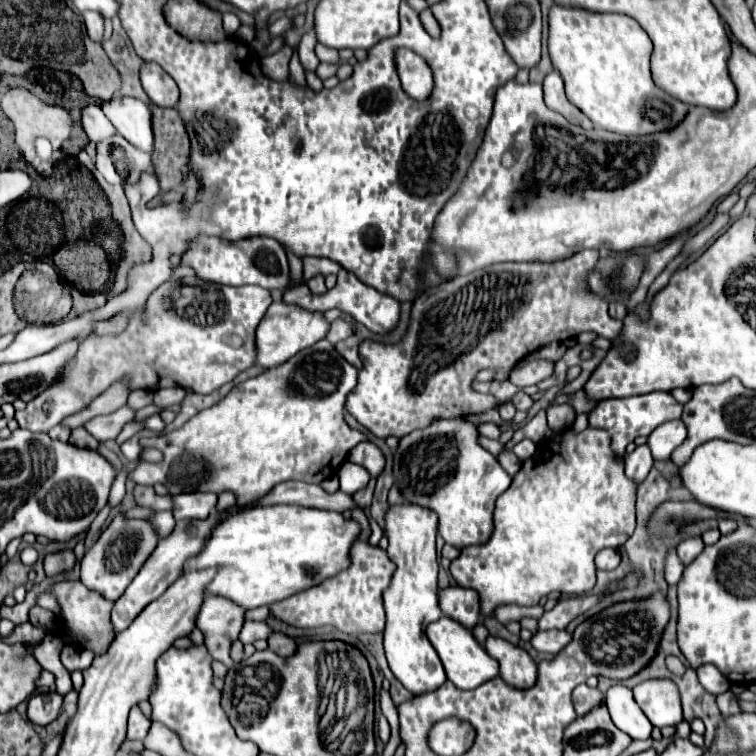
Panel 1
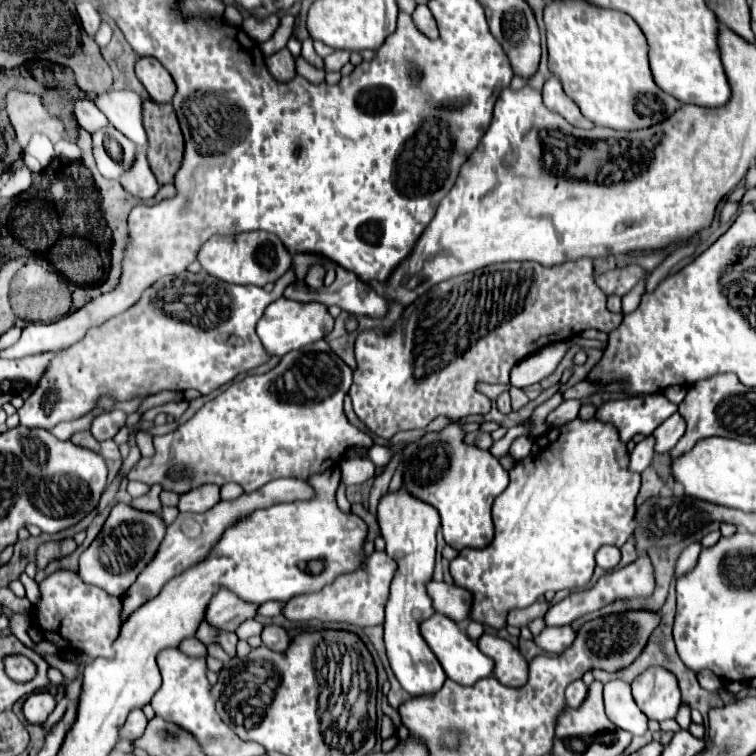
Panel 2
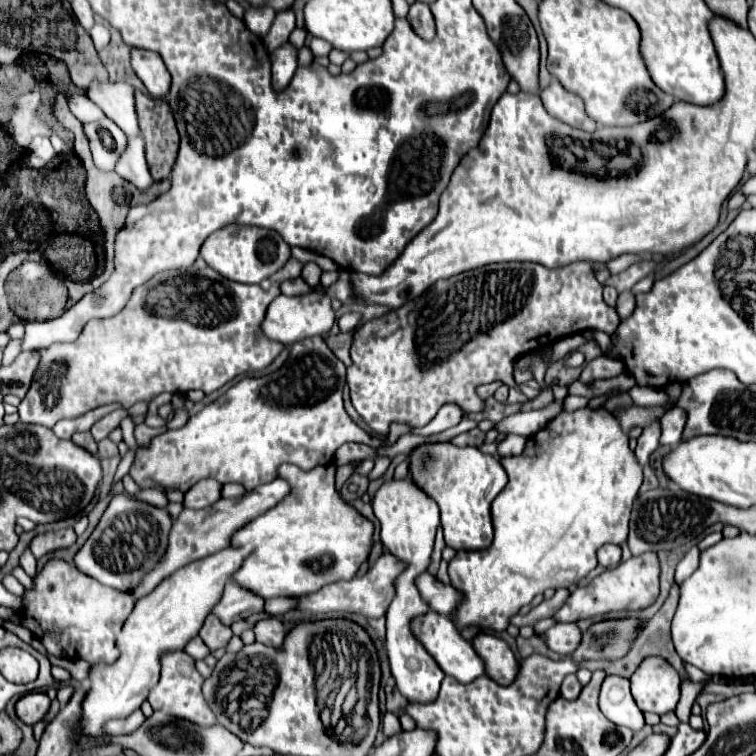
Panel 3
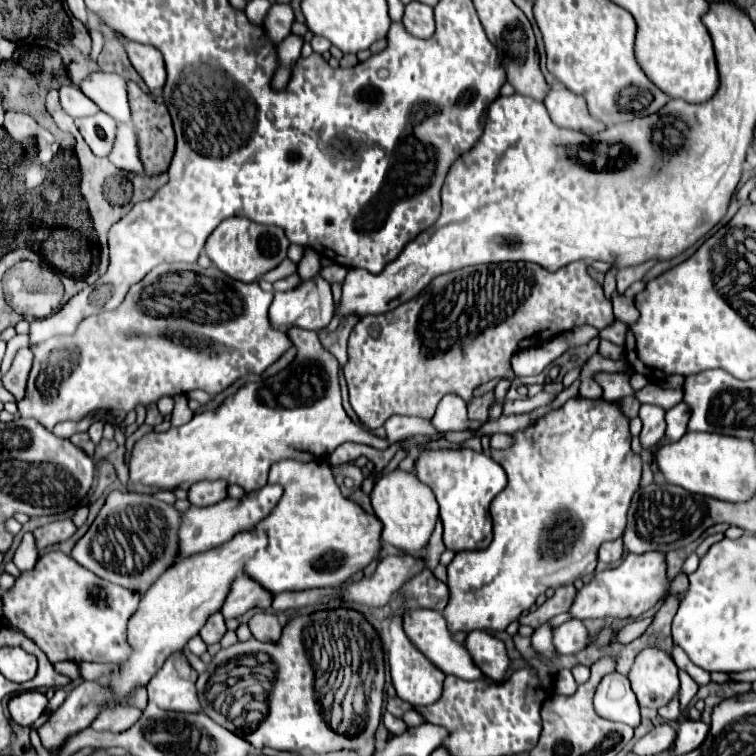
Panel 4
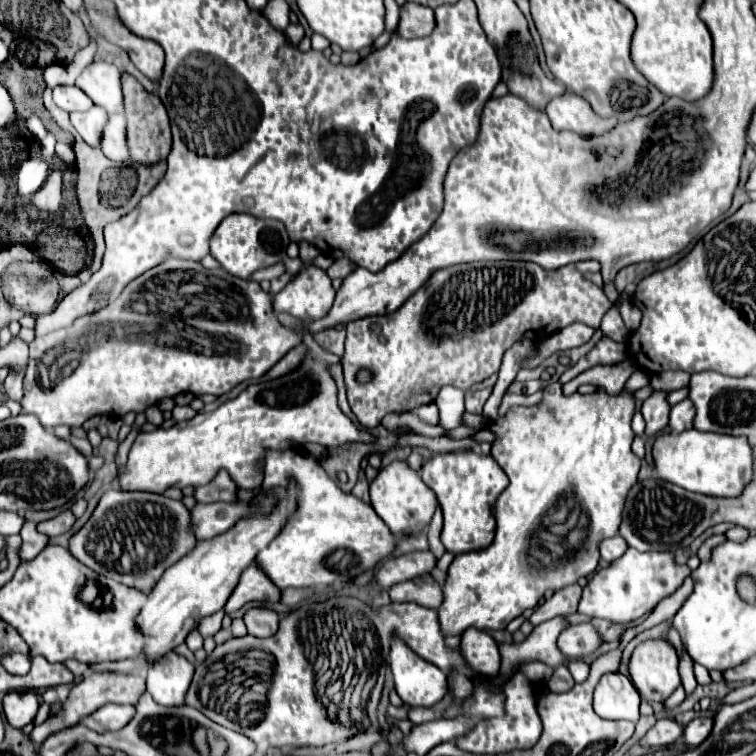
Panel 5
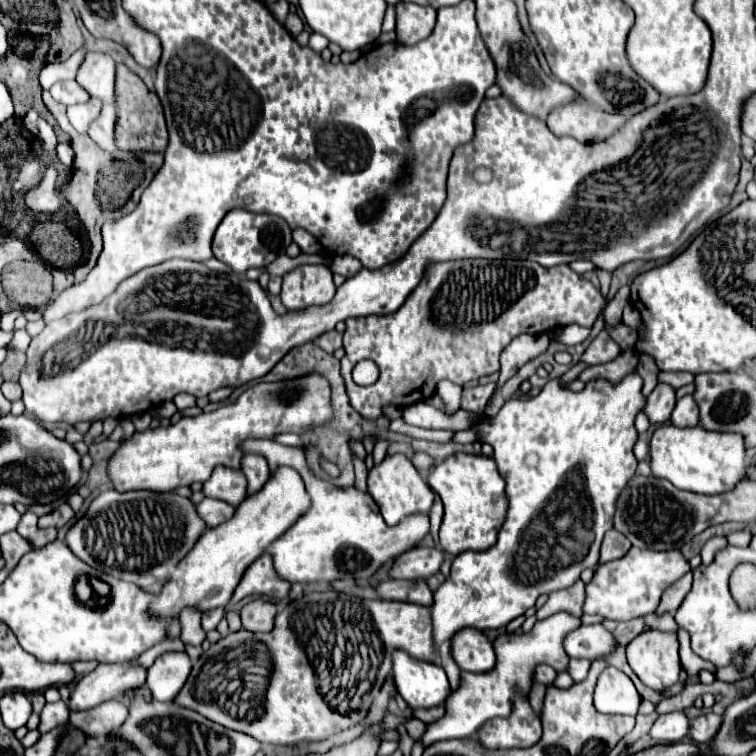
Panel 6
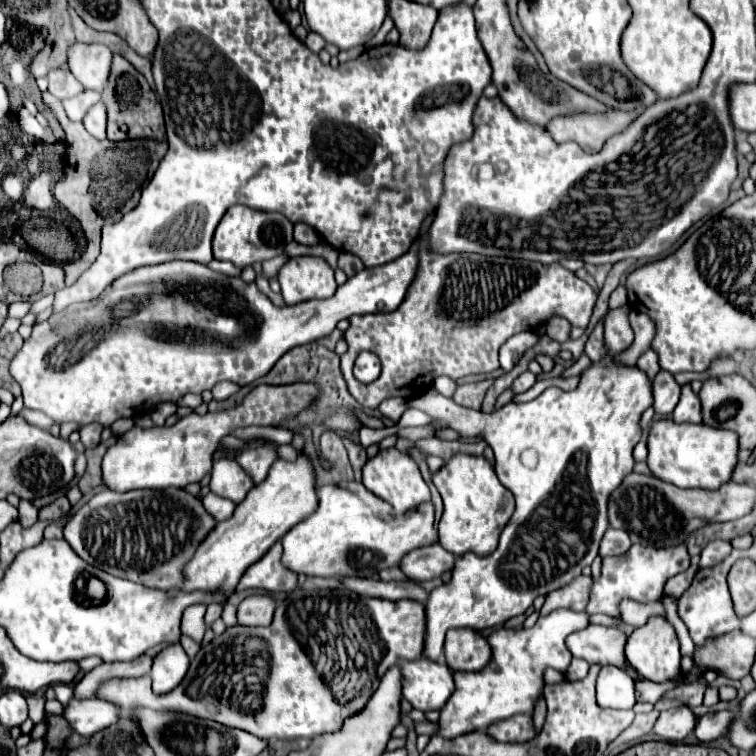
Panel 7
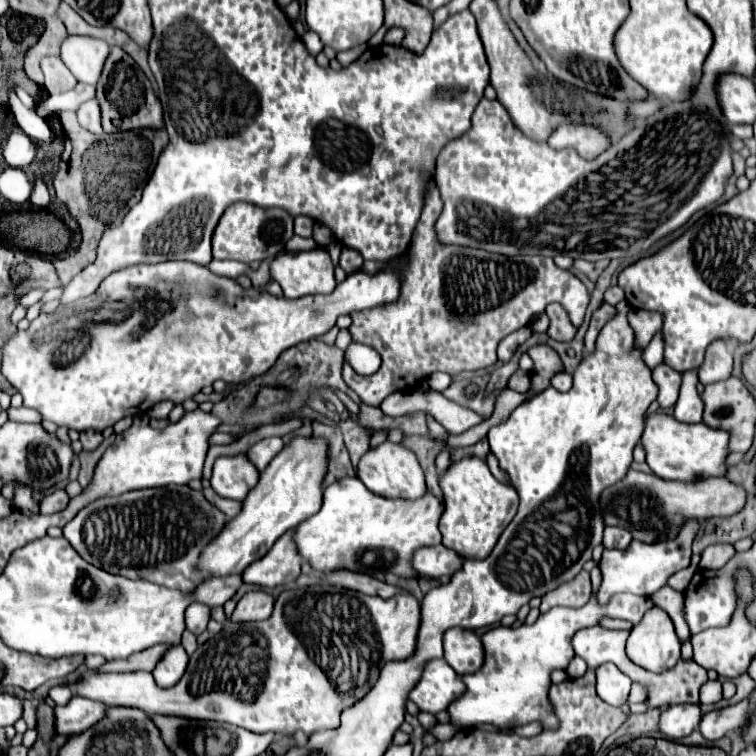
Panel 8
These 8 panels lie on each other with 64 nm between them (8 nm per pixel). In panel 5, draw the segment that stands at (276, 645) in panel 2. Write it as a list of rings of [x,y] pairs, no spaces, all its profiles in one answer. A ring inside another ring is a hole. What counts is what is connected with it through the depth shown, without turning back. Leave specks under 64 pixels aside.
[[[254,606],[254,608],[246,610],[246,614],[244,614],[244,624],[248,628],[248,634],[258,636],[258,638],[276,634],[278,620],[280,620],[278,614],[268,606]]]

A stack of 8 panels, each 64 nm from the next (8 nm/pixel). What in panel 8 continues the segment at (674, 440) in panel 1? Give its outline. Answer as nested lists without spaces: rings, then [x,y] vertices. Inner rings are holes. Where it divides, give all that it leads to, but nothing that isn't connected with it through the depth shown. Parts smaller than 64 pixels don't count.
[[[688,370],[682,374],[682,388],[680,388],[680,396],[674,408],[674,418],[682,420],[682,422],[702,422],[702,412],[704,412],[704,404],[696,392],[696,384],[698,384],[698,370]]]

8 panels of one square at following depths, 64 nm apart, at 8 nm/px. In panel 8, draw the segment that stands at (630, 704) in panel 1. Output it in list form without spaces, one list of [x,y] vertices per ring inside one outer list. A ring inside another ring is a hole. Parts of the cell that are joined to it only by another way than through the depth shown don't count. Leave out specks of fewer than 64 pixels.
[[[608,662],[596,668],[596,690],[598,696],[612,704],[612,706],[622,706],[626,702],[626,696],[630,692],[630,678],[624,676],[616,664]]]

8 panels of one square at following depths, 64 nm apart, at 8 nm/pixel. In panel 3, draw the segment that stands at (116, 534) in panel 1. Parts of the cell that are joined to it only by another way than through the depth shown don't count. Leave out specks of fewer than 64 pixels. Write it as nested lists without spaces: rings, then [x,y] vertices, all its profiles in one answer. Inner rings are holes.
[[[114,494],[98,526],[84,542],[84,546],[76,552],[74,564],[84,574],[96,578],[106,586],[118,590],[132,590],[136,588],[136,584],[140,584],[144,574],[156,568],[160,556],[164,556],[170,528],[172,528],[172,518],[166,508],[156,508],[152,504],[136,500],[134,496]]]

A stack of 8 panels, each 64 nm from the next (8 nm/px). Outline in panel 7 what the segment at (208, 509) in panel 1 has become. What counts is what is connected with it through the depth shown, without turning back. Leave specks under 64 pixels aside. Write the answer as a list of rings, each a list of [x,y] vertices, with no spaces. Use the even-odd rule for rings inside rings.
[[[222,458],[214,462],[212,480],[210,480],[210,490],[214,494],[240,504],[252,486],[254,486],[254,480],[236,460]]]

